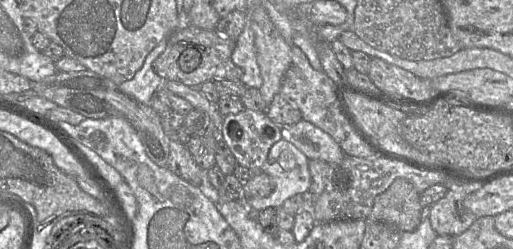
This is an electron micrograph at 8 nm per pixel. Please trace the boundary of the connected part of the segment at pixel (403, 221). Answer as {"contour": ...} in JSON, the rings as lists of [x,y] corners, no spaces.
{"contour":[[[396,179],[383,193],[377,195],[367,221],[378,221],[394,226],[401,232],[412,232],[422,221],[423,207],[420,194],[405,179]]]}

